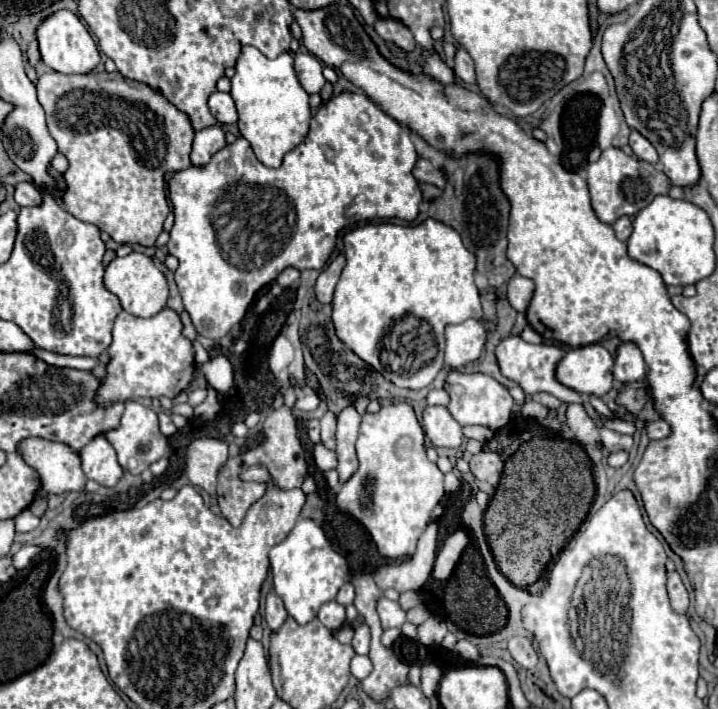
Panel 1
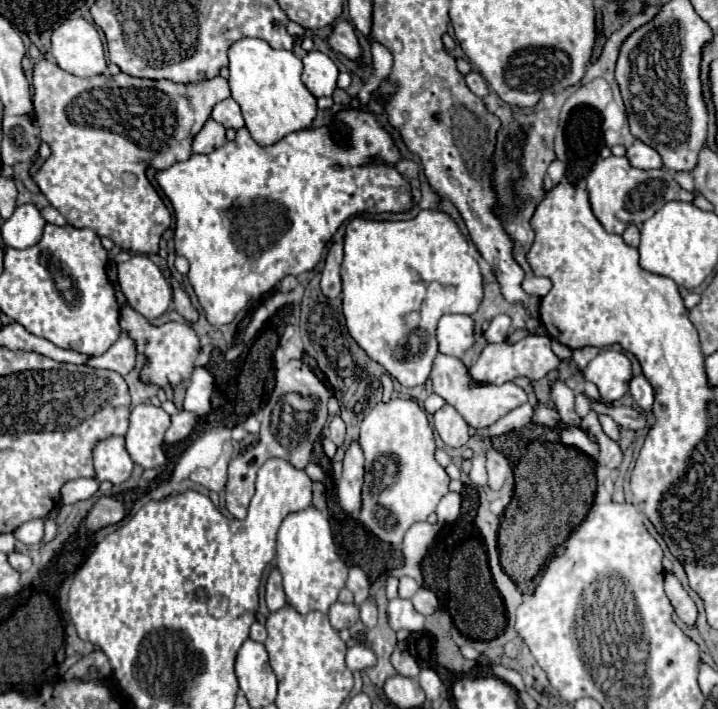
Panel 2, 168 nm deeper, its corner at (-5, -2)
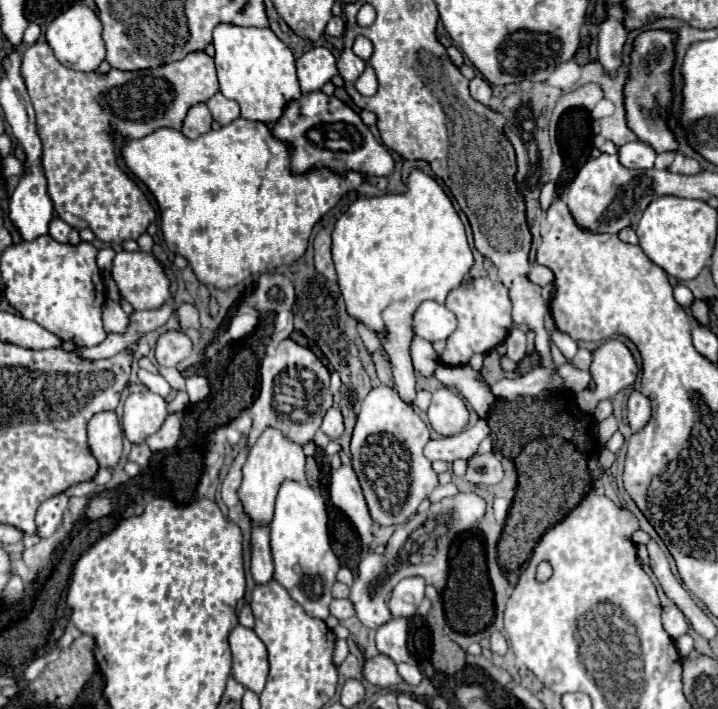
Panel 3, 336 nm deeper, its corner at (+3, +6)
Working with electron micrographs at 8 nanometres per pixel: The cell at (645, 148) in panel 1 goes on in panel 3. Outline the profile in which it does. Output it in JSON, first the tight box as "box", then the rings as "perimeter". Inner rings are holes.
{"box":[618,141,656,169],"perimeter":[[[630,141],[618,149],[620,163],[628,169],[650,169],[654,167],[656,153],[650,145],[644,145],[642,141]]]}

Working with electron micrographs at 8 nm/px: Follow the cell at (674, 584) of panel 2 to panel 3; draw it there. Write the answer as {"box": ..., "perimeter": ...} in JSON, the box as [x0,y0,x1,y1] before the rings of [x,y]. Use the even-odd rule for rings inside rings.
{"box":[662,605,690,639],"perimeter":[[[676,605],[668,611],[662,611],[662,623],[664,623],[664,629],[670,633],[670,637],[674,637],[674,639],[688,633],[688,627],[690,627],[686,615]]]}

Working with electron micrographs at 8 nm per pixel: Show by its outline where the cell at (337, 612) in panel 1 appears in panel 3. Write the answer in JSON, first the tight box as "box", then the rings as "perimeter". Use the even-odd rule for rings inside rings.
{"box":[330,599,354,621],"perimeter":[[[334,599],[330,603],[330,615],[334,615],[338,621],[344,621],[354,615],[354,607],[348,599]]]}

